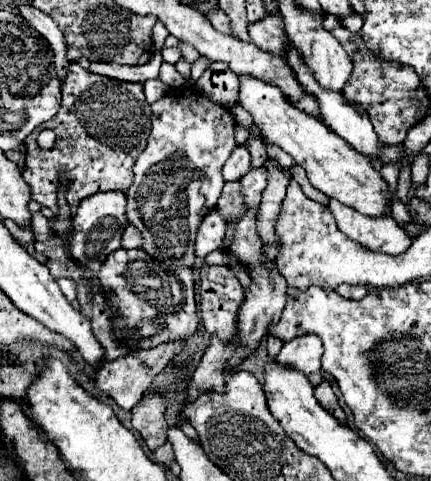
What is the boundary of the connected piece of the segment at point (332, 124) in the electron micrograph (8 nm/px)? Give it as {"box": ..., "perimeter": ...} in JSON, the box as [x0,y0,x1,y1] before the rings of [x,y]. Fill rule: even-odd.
{"box":[287,44,403,164],"perimeter":[[[289,44],[287,62],[291,64],[291,68],[295,68],[295,76],[299,76],[299,82],[301,82],[303,86],[307,86],[307,90],[309,90],[311,94],[317,96],[319,108],[321,108],[321,114],[323,114],[323,120],[325,120],[325,124],[327,124],[335,134],[339,134],[343,140],[347,140],[357,152],[367,154],[367,156],[379,156],[385,164],[387,164],[387,162],[397,162],[399,158],[403,158],[403,143],[397,146],[385,146],[377,142],[375,130],[373,130],[373,126],[371,126],[371,120],[369,120],[367,112],[363,112],[363,108],[359,108],[359,104],[347,102],[341,92],[327,92],[327,90],[321,90],[319,84],[315,84],[315,78],[311,76],[311,72],[307,72],[307,68],[303,68],[303,60],[299,60],[299,52],[295,52],[295,50],[291,48],[291,44]]]}

